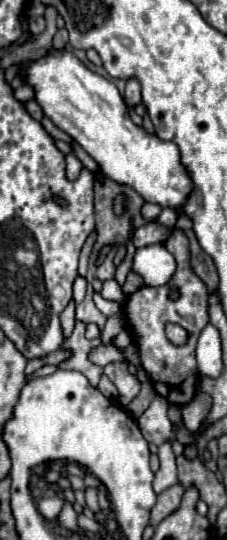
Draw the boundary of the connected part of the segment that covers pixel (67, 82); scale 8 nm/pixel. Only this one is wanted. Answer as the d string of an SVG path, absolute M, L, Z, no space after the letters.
M54 47L38 59L22 61L18 77L34 89L34 99L42 107L44 115L58 129L78 141L108 179L136 189L148 203L158 203L162 207L184 205L192 181L180 163L178 147L160 141L134 125L124 99L112 81L90 71L72 51L58 51Z

